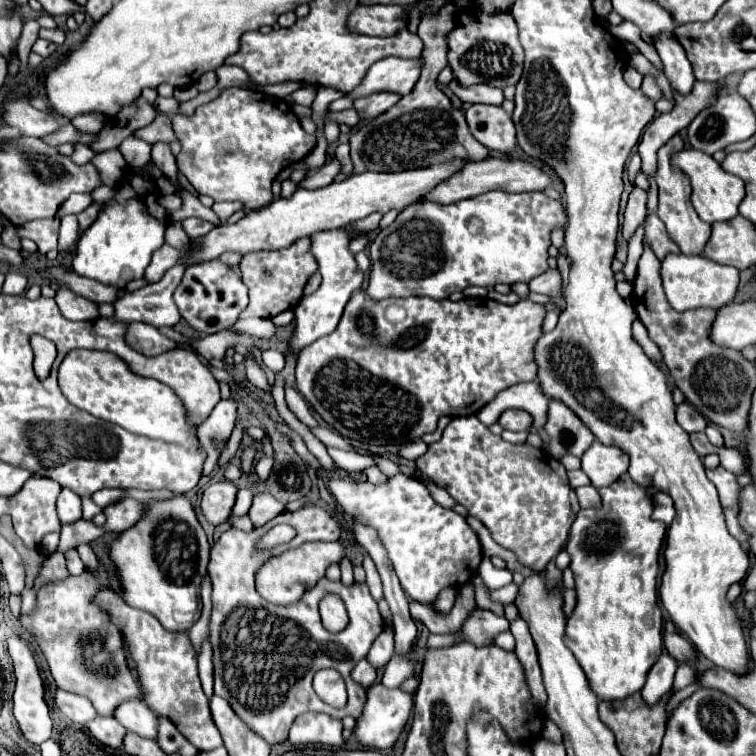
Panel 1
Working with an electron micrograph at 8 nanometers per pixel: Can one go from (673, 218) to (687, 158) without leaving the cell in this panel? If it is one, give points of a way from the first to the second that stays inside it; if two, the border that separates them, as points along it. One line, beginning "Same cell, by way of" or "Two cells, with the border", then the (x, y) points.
Two cells, with the border (684, 148), (673, 152), (671, 164), (687, 175), (691, 187), (690, 203), (700, 216), (700, 219), (711, 224)

